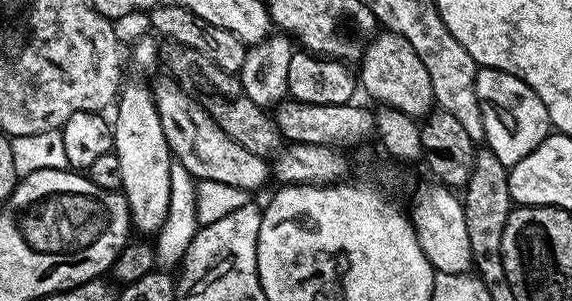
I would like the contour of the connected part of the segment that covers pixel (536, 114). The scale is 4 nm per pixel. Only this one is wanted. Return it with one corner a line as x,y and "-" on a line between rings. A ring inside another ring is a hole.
477,68
476,94
478,107
482,111
484,141
487,148
492,149
494,155
498,155
503,165
511,167
518,164
522,159
526,159
526,155
530,155
530,151
534,151
534,147
547,139
550,132
548,112
542,99
534,95
523,77
497,69

